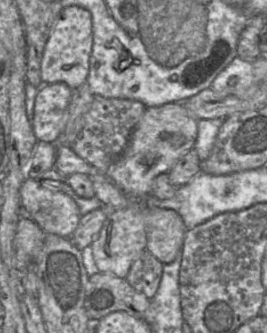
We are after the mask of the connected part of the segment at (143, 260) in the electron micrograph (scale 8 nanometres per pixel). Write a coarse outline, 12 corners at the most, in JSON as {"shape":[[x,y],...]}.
{"shape":[[148,250],[132,263],[127,282],[149,299],[164,264]]}

